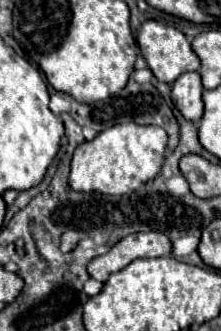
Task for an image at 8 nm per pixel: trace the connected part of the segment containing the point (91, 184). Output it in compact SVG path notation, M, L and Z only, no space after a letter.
M135 122L115 124L99 132L91 142L83 142L75 148L71 160L69 186L75 192L99 192L115 196L131 194L141 184L159 176L165 146L167 132L159 126L139 126Z

